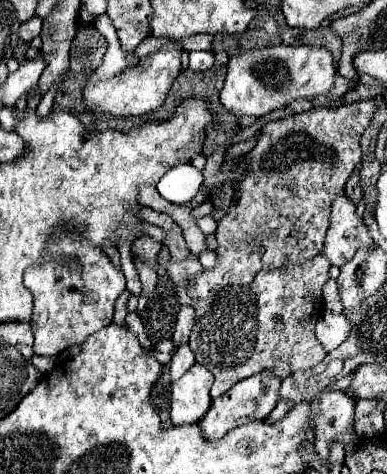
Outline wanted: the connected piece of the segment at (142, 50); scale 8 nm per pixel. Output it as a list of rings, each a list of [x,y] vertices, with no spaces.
[[[148,36],[134,51],[134,55],[141,59],[147,56],[147,54],[158,51],[163,46],[170,44],[172,40],[170,38],[155,38],[154,36]]]

